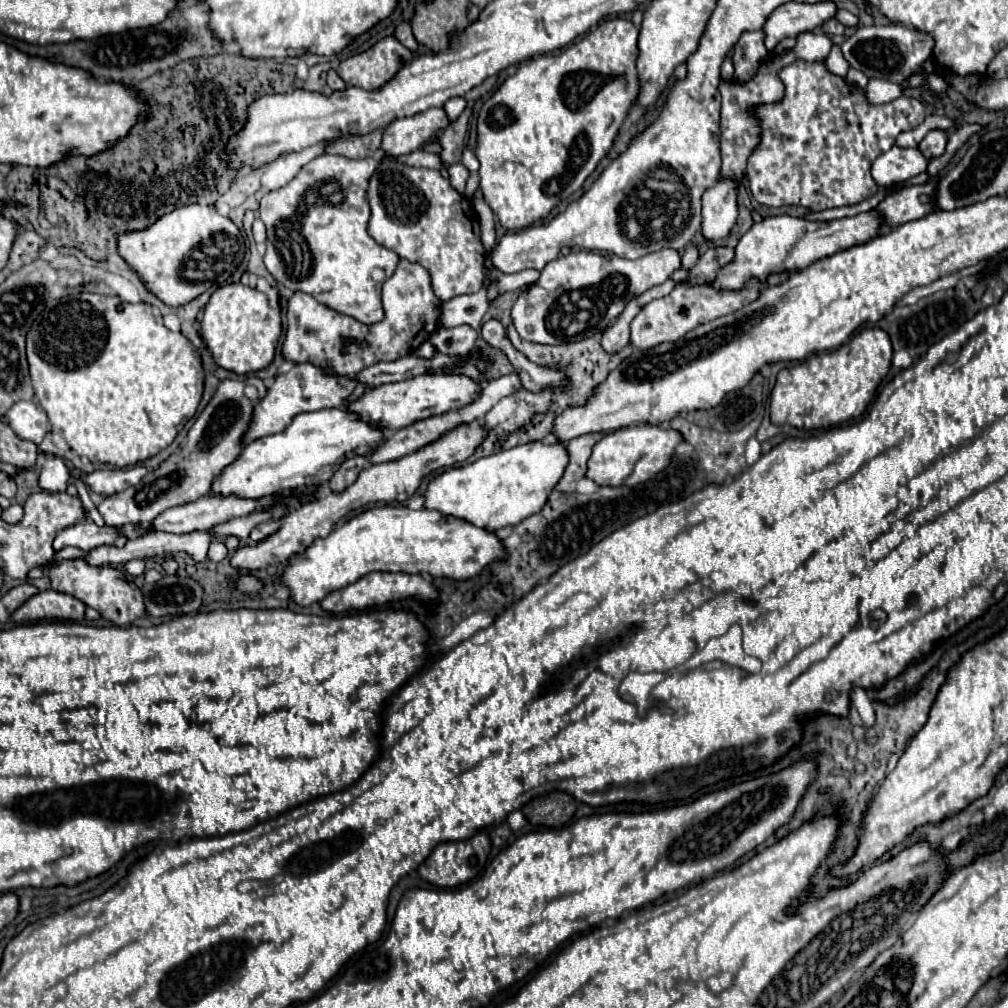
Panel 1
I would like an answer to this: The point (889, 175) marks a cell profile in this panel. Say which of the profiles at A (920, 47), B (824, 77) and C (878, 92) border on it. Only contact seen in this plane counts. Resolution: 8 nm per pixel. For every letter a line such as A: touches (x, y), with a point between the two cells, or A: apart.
A: apart
B: touches (872, 162)
C: apart

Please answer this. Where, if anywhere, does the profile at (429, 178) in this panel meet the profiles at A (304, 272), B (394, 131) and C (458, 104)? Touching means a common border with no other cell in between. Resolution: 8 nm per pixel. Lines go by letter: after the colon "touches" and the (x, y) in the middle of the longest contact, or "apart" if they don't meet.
A: touches (369, 204)
B: touches (390, 155)
C: apart

